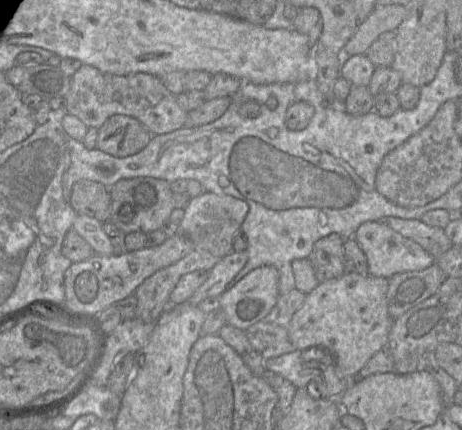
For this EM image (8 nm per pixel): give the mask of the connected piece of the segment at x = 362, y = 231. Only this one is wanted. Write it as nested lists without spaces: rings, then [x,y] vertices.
[[[366,221],[362,223],[353,238],[367,257],[368,274],[374,277],[389,279],[396,273],[420,271],[432,265],[436,260],[419,244],[402,236],[384,221]]]

